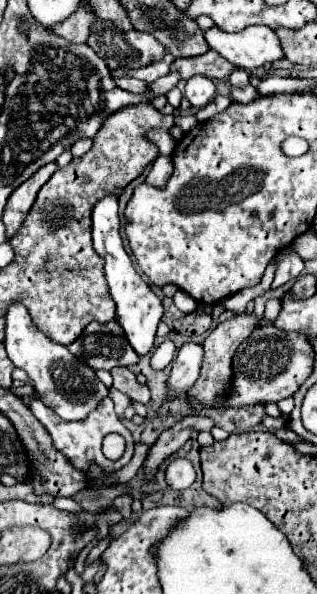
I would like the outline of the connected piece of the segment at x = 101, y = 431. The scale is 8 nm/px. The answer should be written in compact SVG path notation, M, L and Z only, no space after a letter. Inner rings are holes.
M39 398L27 400L27 406L29 406L29 410L35 414L35 418L45 426L45 430L51 434L53 446L55 446L61 454L65 454L65 458L69 458L69 464L71 464L73 468L77 468L77 470L89 470L93 464L97 464L97 466L101 466L101 470L105 470L105 472L111 474L111 472L123 468L123 466L131 460L131 456L133 456L133 436L131 436L131 432L121 424L121 420L117 418L117 414L113 412L113 402L111 402L111 398L105 398L105 400L101 402L101 406L99 406L95 412L91 412L85 420L81 420L81 422L65 422L63 418L57 418L57 414L53 414L53 410L49 410ZM111 432L121 434L121 436L125 438L125 454L123 454L117 462L107 460L107 458L103 456L103 452L101 452L101 442L103 442L103 438L105 438L107 434L111 434Z

